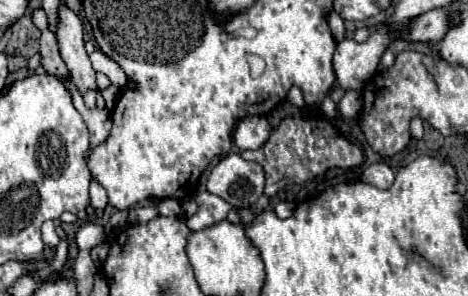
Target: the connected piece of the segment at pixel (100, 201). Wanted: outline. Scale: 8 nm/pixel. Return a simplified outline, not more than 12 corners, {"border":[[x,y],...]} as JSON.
{"border":[[93,181],[89,187],[91,205],[105,209],[107,191],[101,183]]}

